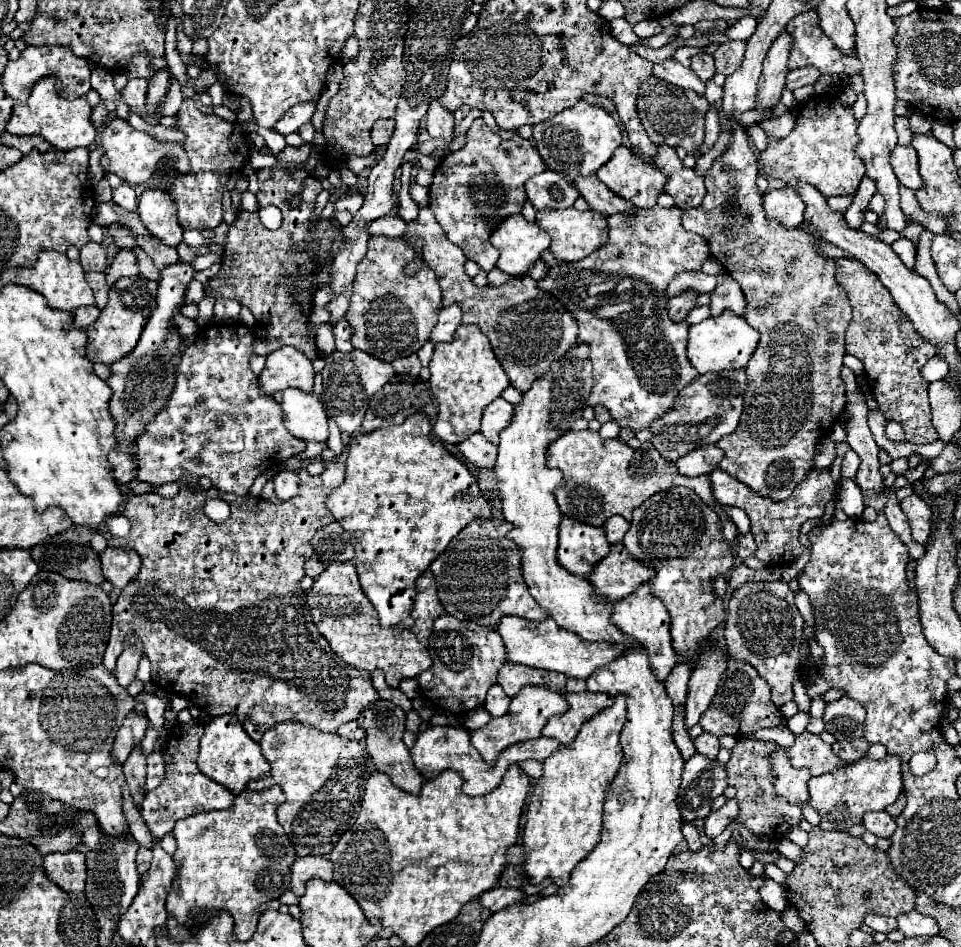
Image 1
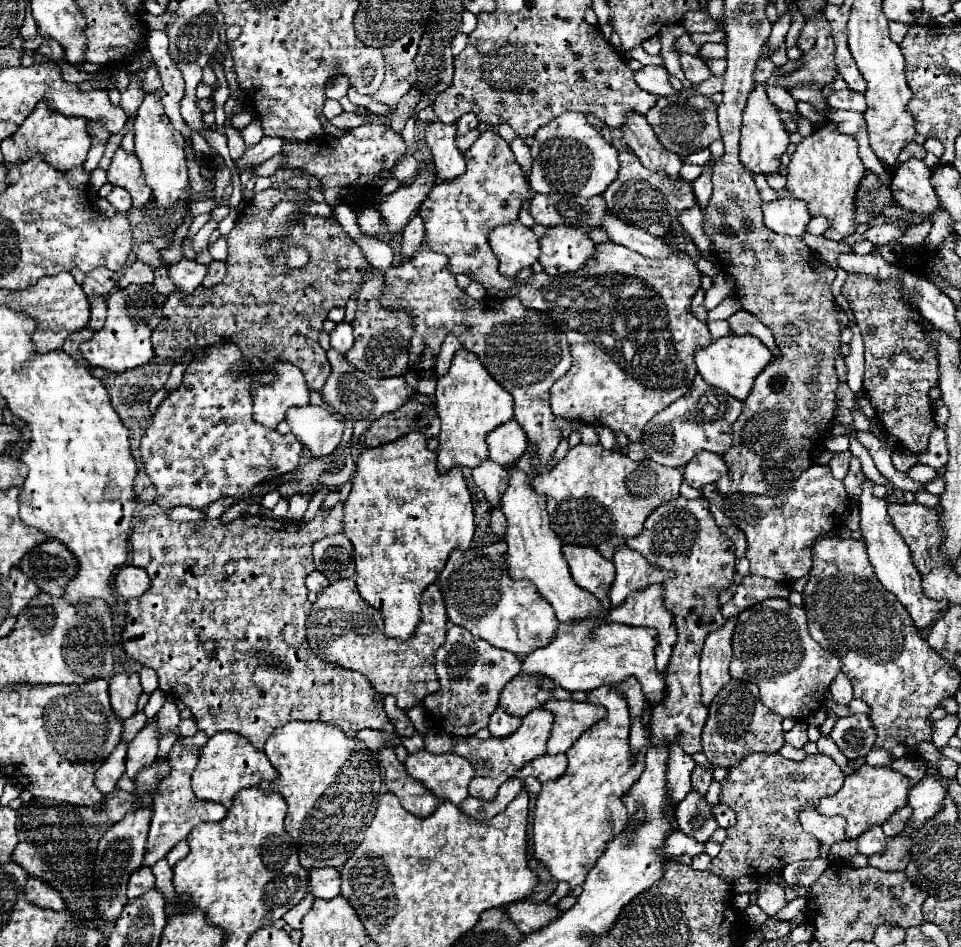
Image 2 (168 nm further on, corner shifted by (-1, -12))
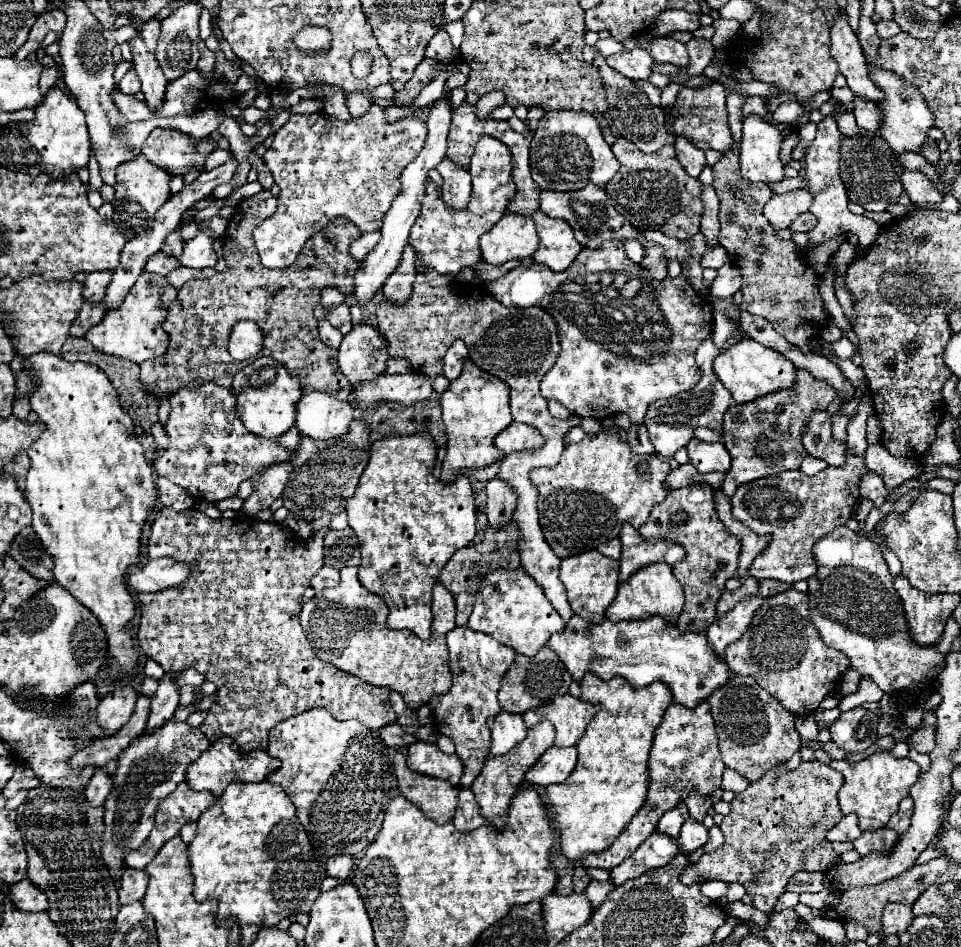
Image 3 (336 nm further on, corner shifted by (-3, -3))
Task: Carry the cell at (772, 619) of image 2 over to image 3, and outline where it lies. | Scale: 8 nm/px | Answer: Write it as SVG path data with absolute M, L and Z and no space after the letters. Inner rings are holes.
M788 589L768 597L754 613L744 635L728 645L726 665L738 675L752 675L780 705L794 715L810 715L834 691L836 679L850 667L844 653L828 647L808 617L806 593Z

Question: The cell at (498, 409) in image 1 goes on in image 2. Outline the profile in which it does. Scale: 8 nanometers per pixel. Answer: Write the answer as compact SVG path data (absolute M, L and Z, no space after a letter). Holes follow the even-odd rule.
M510 420L492 430L486 438L486 444L494 462L498 462L500 466L510 466L526 452L528 440L516 420Z

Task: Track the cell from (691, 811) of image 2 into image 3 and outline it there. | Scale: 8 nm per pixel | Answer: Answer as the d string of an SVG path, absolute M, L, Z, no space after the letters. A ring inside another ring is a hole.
M690 817L690 819L684 823L682 833L680 833L680 837L678 837L678 843L680 843L682 853L692 853L692 851L696 851L698 847L702 847L706 841L708 841L708 829L706 829L702 823L698 823L696 819Z

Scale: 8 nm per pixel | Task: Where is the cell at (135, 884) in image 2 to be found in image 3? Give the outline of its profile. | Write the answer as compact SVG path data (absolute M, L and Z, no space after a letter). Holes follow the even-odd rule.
M126 869L120 877L120 905L138 901L144 897L146 893L146 885L148 885L148 873L144 869Z

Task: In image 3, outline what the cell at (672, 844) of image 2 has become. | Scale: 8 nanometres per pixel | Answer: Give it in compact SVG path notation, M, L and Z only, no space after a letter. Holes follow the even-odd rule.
M654 831L624 863L620 863L618 867L614 867L610 871L612 883L622 885L628 879L640 877L648 869L666 865L666 863L672 861L672 857L676 853L680 853L678 839L674 839L674 837L666 835L666 833Z

